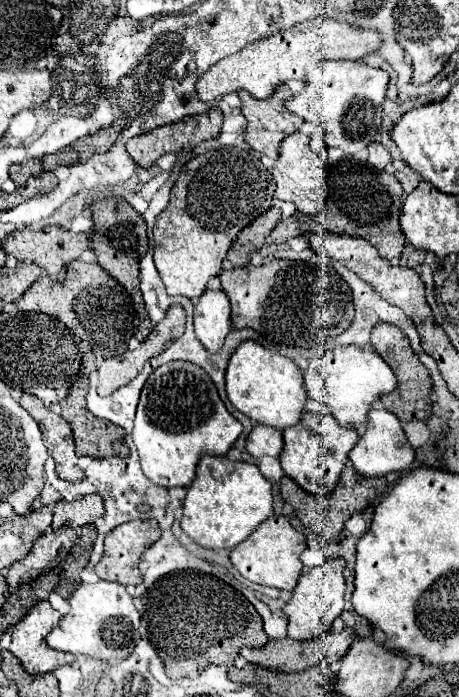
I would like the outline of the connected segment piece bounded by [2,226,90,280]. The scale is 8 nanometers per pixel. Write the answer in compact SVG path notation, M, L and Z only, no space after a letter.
M46 226L44 230L20 230L8 234L8 238L2 242L2 248L6 254L12 254L18 260L34 262L38 264L52 280L60 280L66 274L66 268L70 262L80 258L80 254L90 248L90 236L88 234L72 234L68 230L62 230L60 226Z

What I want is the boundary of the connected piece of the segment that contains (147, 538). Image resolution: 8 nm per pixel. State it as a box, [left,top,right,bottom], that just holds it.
[96,520,160,586]

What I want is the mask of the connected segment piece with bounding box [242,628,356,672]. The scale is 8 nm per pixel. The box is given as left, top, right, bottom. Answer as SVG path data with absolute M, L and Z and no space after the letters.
M344 628L342 632L328 632L322 634L318 638L306 640L306 642L298 642L292 638L282 638L282 640L274 640L268 642L262 648L244 648L242 656L250 662L250 664L258 664L264 666L268 670L278 670L278 672L302 672L310 666L316 664L332 664L336 660L342 660L342 656L348 652L348 648L352 646L352 642L356 640L356 632L352 628Z

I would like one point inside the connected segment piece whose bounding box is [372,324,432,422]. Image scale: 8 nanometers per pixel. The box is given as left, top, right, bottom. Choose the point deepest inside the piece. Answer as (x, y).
(412, 400)

